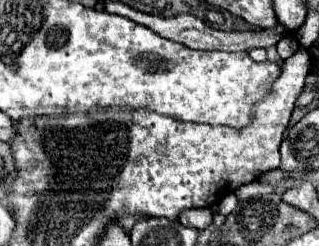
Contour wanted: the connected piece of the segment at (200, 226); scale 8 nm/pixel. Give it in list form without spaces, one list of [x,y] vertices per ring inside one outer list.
[[[190,208],[180,214],[180,224],[196,230],[206,230],[212,224],[212,210],[210,208]]]

